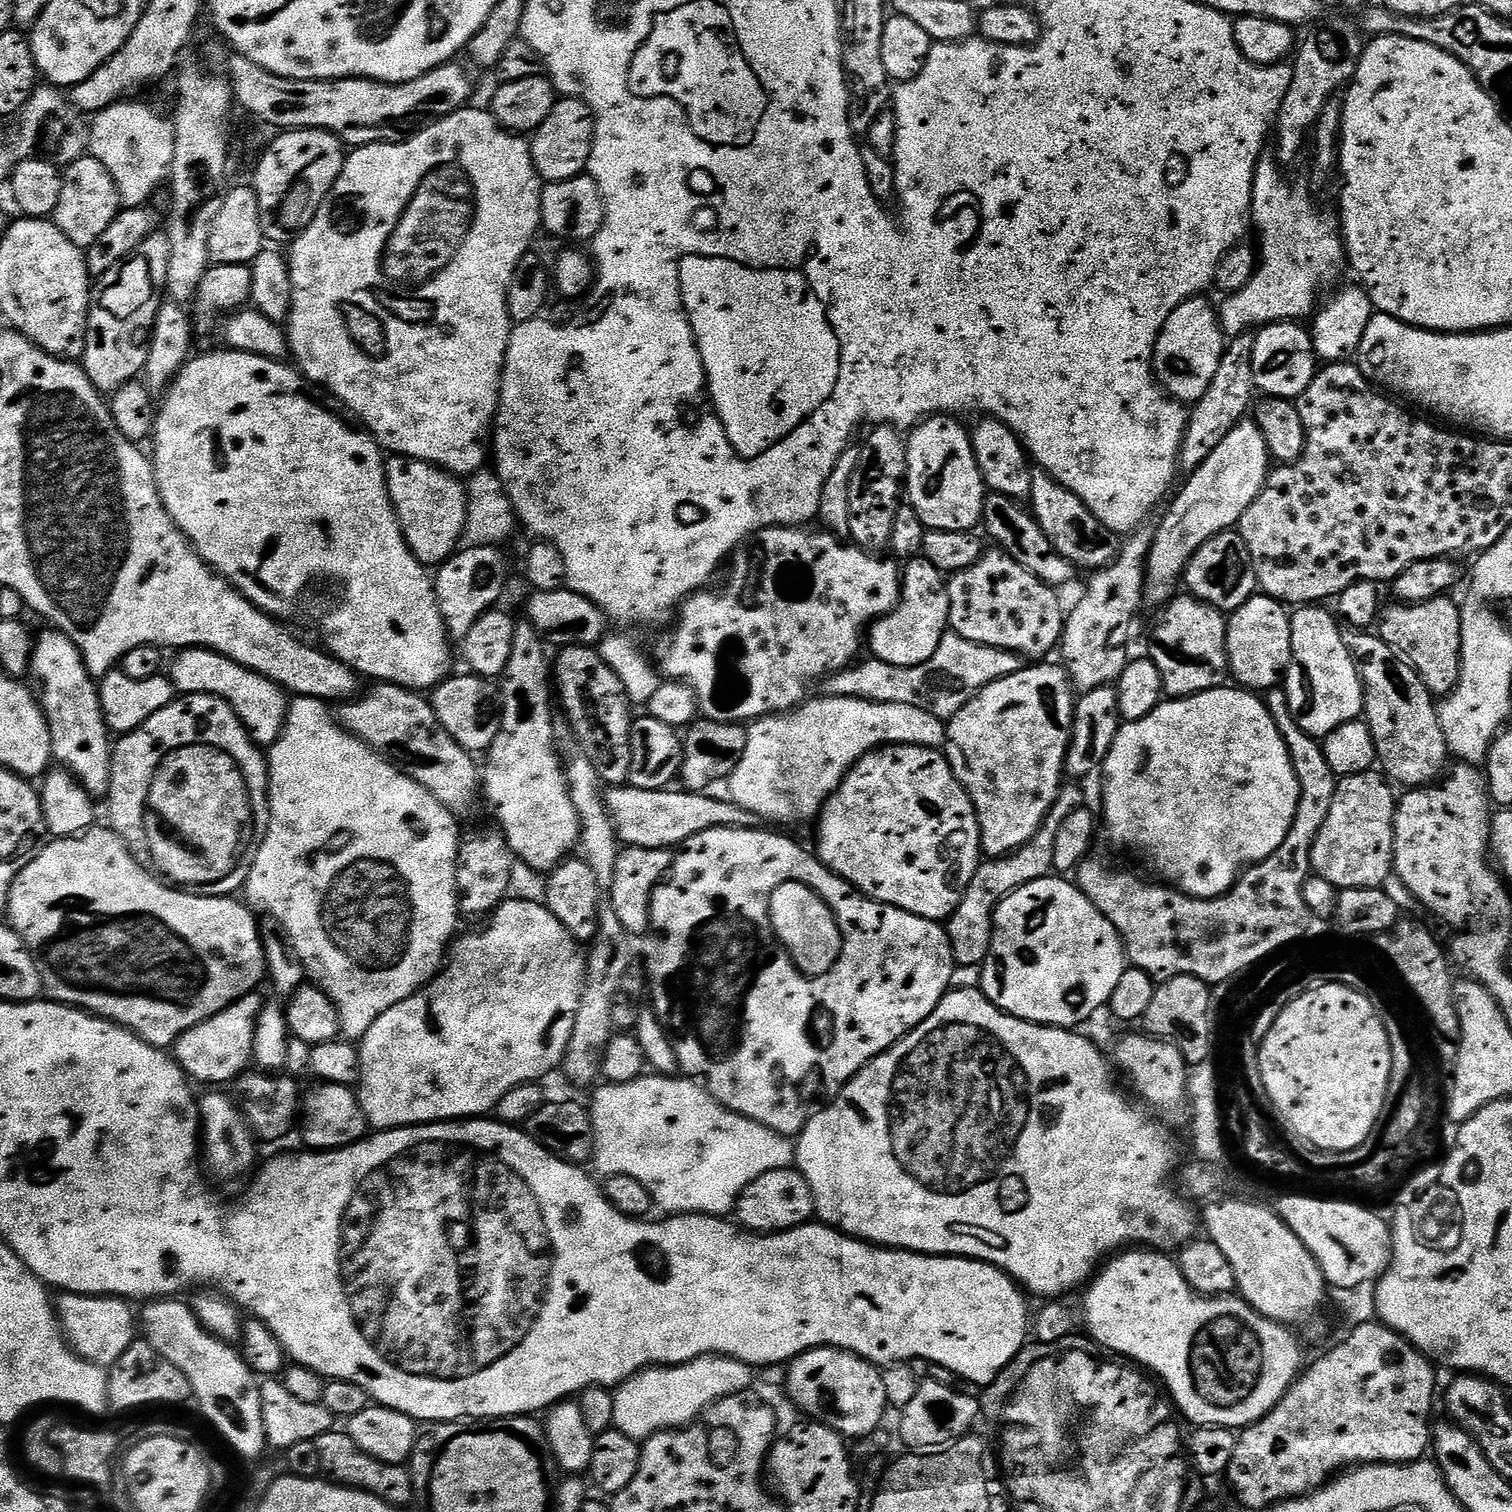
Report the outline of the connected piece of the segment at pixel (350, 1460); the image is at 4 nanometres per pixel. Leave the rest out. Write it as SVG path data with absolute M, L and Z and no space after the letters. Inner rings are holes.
M344 1430L322 1434L315 1442L318 1446L320 1470L325 1481L345 1488L355 1488L358 1492L369 1492L382 1502L392 1504L397 1510L404 1510L411 1502L413 1473L405 1465L378 1462L378 1458L370 1458L370 1454L366 1454L366 1450L362 1450L362 1446L358 1446L358 1442L354 1442L354 1438L350 1438Z

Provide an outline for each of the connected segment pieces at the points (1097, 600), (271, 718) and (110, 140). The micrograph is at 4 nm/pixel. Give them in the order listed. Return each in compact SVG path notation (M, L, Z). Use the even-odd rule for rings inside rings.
M1145 522L1135 532L1127 533L1125 540L1128 541L1125 544L1123 541L1119 545L1116 557L1105 568L1097 568L1089 575L1092 577L1088 580L1088 589L1081 594L1080 601L1073 608L1067 609L1058 653L1060 652L1059 659L1064 669L1068 671L1068 679L1072 681L1072 687L1077 693L1083 694L1090 690L1115 685L1129 662L1128 635L1132 632L1132 619L1135 618L1136 611L1142 608L1144 601L1144 565L1148 563L1153 531L1153 525Z
M181 648L173 656L176 657L170 660L166 675L177 693L185 696L207 694L222 698L236 712L236 717L244 723L248 735L257 745L270 746L283 734L290 696L279 684L270 682L270 678L254 670L243 668L221 652L211 652L208 648Z
M123 100L93 117L89 127L89 155L102 162L115 180L121 207L140 208L154 190L169 177L174 156L171 119L146 104Z

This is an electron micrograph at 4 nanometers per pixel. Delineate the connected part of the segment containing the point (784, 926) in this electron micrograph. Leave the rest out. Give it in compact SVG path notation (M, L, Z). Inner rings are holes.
M782 882L782 887L774 890L774 894L770 896L770 930L775 933L778 941L791 957L792 963L800 972L821 976L829 970L830 966L836 964L841 954L843 940L835 913L818 895L818 890L810 889L812 884L804 886L804 882Z

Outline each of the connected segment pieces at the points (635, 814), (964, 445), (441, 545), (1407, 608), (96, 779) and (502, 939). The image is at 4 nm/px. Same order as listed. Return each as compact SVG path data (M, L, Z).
M612 786L604 793L604 805L612 815L616 837L621 845L633 848L670 848L683 846L694 834L711 828L759 828L762 821L750 810L731 799L715 800L712 794L679 790L638 790L631 786Z
M948 414L929 416L911 429L906 440L906 500L914 510L918 510L918 518L922 518L925 529L934 532L970 532L984 518L984 476L976 461L976 451L972 449L969 429L963 428L956 420L959 419Z
M393 455L386 464L388 477L388 496L392 506L396 509L396 519L400 521L400 529L404 532L404 541L408 549L417 560L425 566L440 566L457 551L464 535L464 526L467 520L468 490L465 481L459 476L445 472L435 464L428 464L425 460L416 460L413 456Z
M1447 595L1436 596L1421 604L1405 604L1392 602L1385 607L1378 617L1378 634L1387 644L1400 651L1400 654L1416 667L1416 673L1422 682L1432 691L1433 697L1443 698L1449 696L1458 686L1460 681L1460 647L1462 646L1462 615L1461 605L1448 600Z
M59 630L48 631L52 632L35 637L27 679L37 704L48 719L55 763L71 772L92 797L107 797L114 744L111 739L108 741L110 729L100 705L100 689L70 637Z
M509 898L502 901L495 912L487 917L485 924L488 925L481 932L472 932L469 936L461 935L453 939L446 956L446 963L431 982L425 984L410 998L390 1006L390 1010L386 1010L386 1014L378 1017L374 1026L366 1030L364 1039L358 1044L360 1053L358 1099L360 1109L373 1129L405 1128L411 1124L435 1124L487 1117L495 1109L502 1094L506 1094L506 1090L514 1090L514 1086L543 1081L543 1076L550 1075L555 1068L557 1071L563 1065L570 1034L574 1034L574 1018L578 1014L578 1002L584 993L586 956L584 960L583 954L580 953L581 945L568 933L566 926L562 926L562 922L554 918L547 904L539 899L536 900Z

